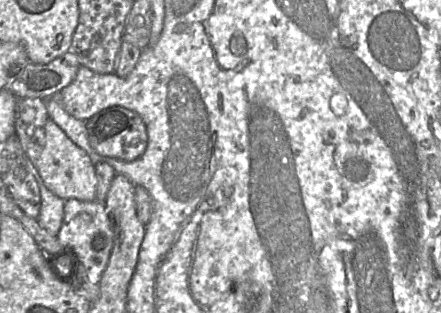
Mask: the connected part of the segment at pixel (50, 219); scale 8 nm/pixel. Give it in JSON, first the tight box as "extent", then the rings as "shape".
{"extent":[34,176,65,236],"shape":[[[34,176],[40,192],[40,210],[37,221],[50,235],[56,236],[64,214],[65,201],[53,194],[40,176]]]}

